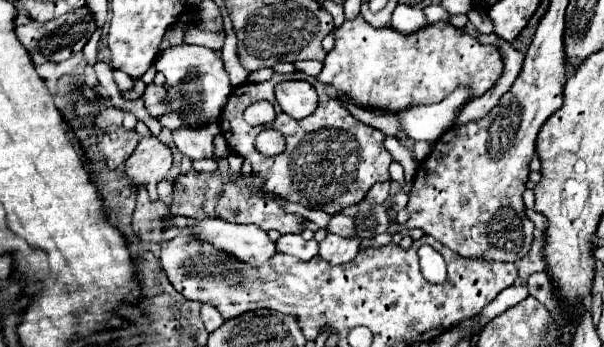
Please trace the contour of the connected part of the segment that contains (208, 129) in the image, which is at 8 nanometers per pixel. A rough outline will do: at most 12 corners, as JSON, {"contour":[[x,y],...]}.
{"contour":[[217,120],[181,126],[173,142],[191,160],[213,156]]}

